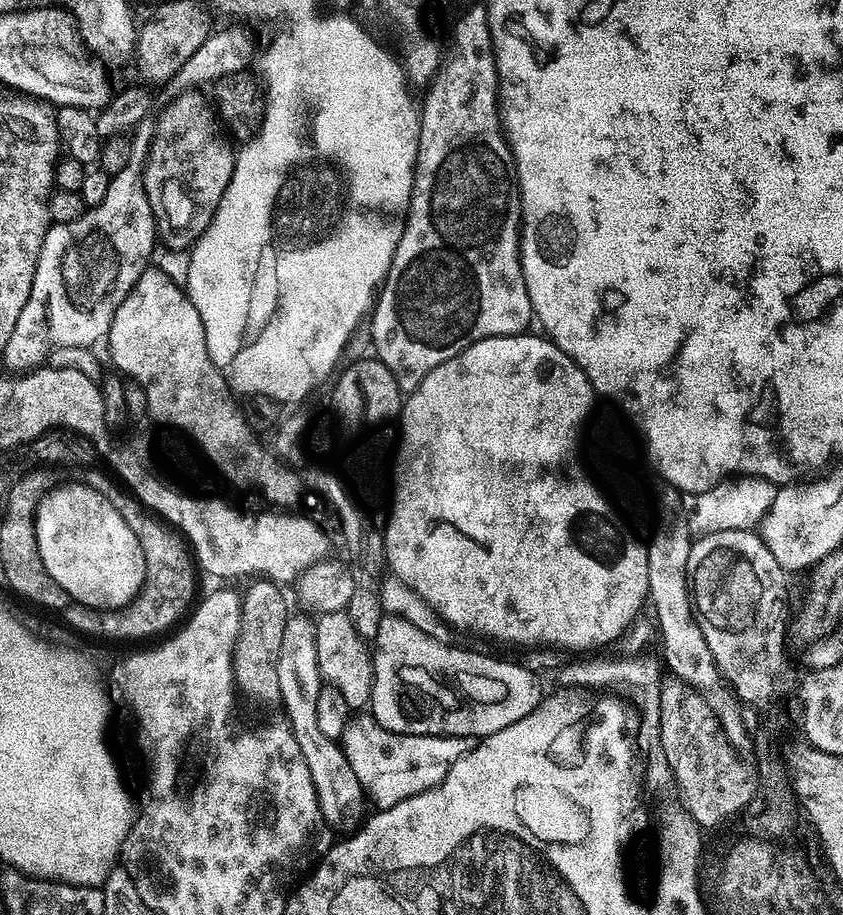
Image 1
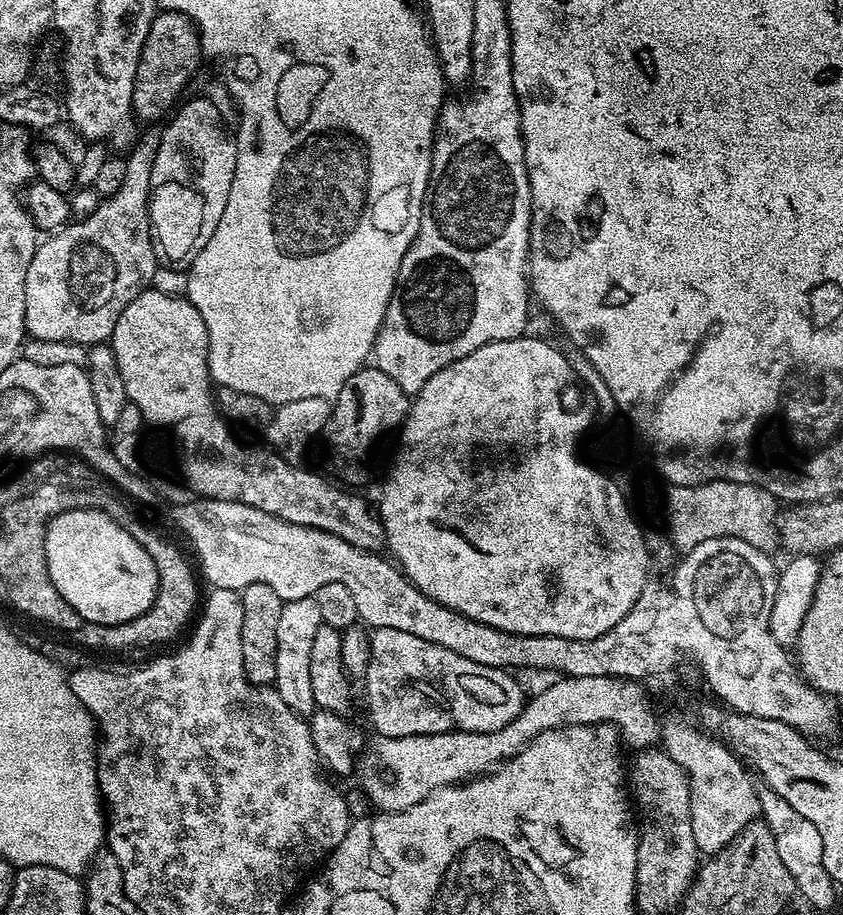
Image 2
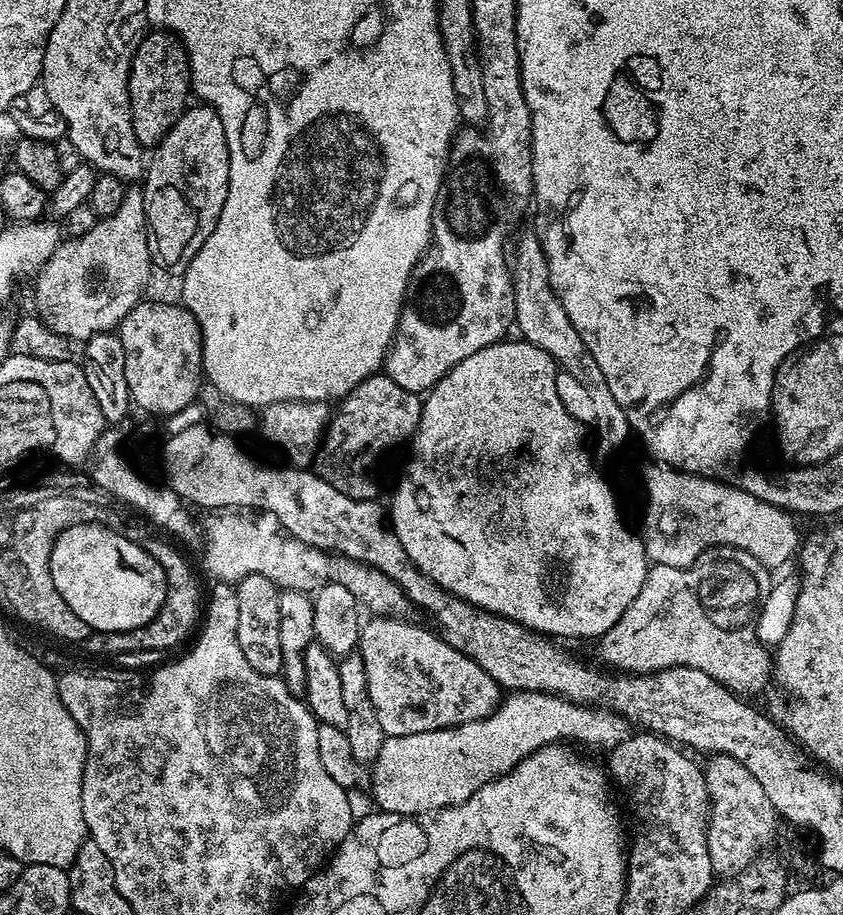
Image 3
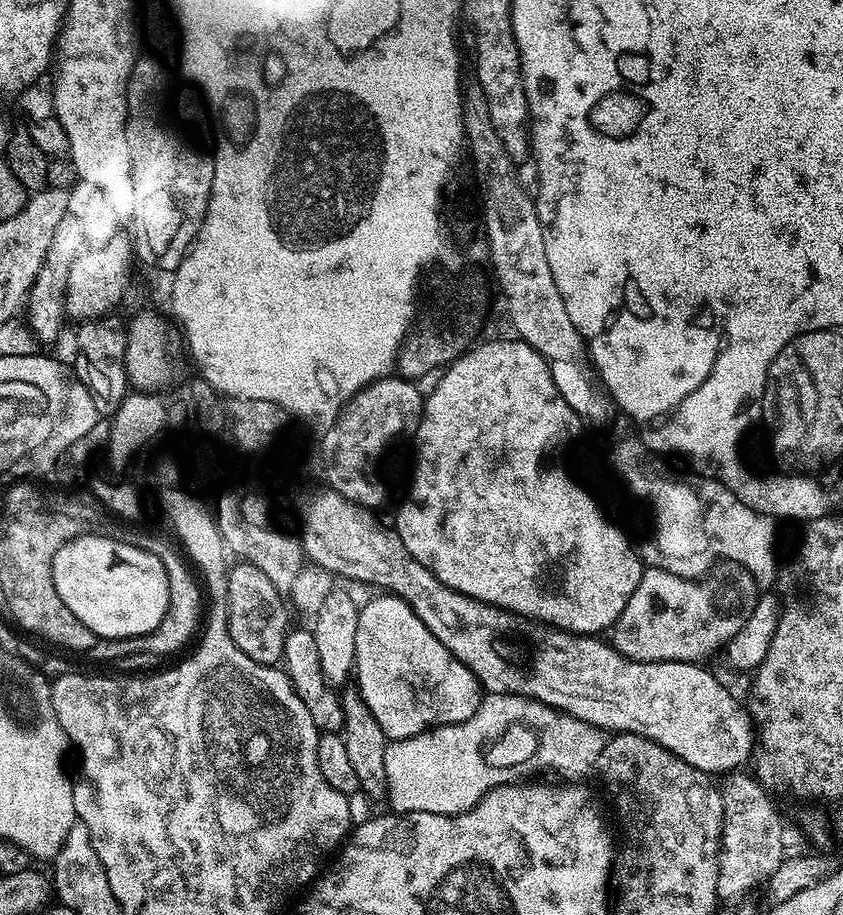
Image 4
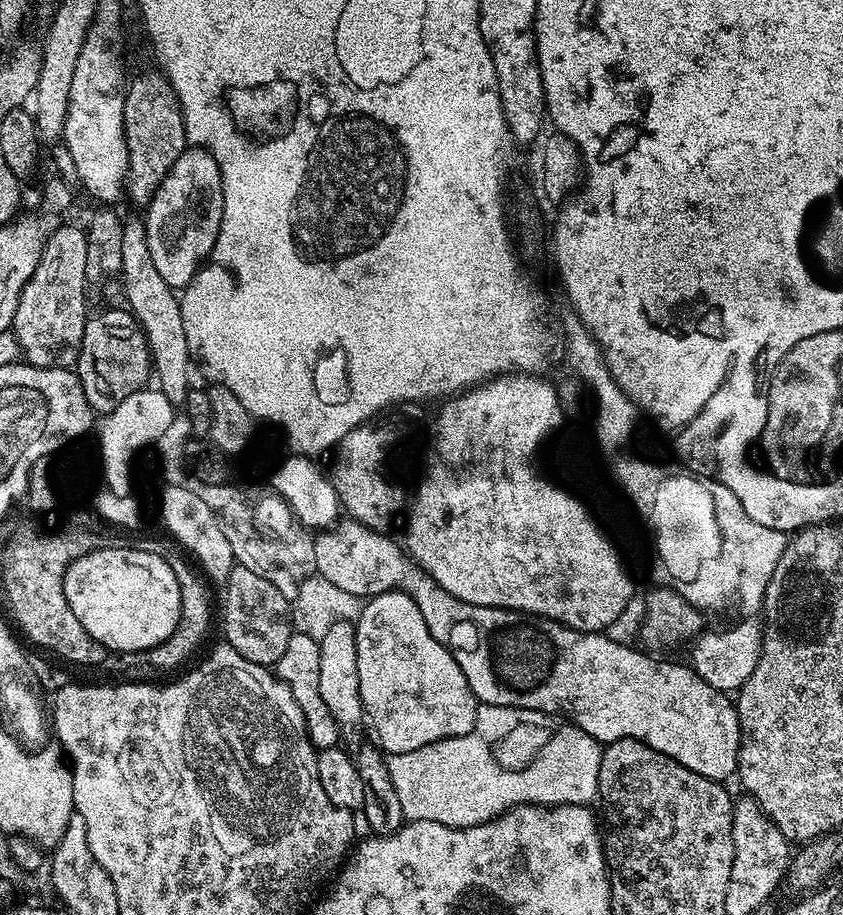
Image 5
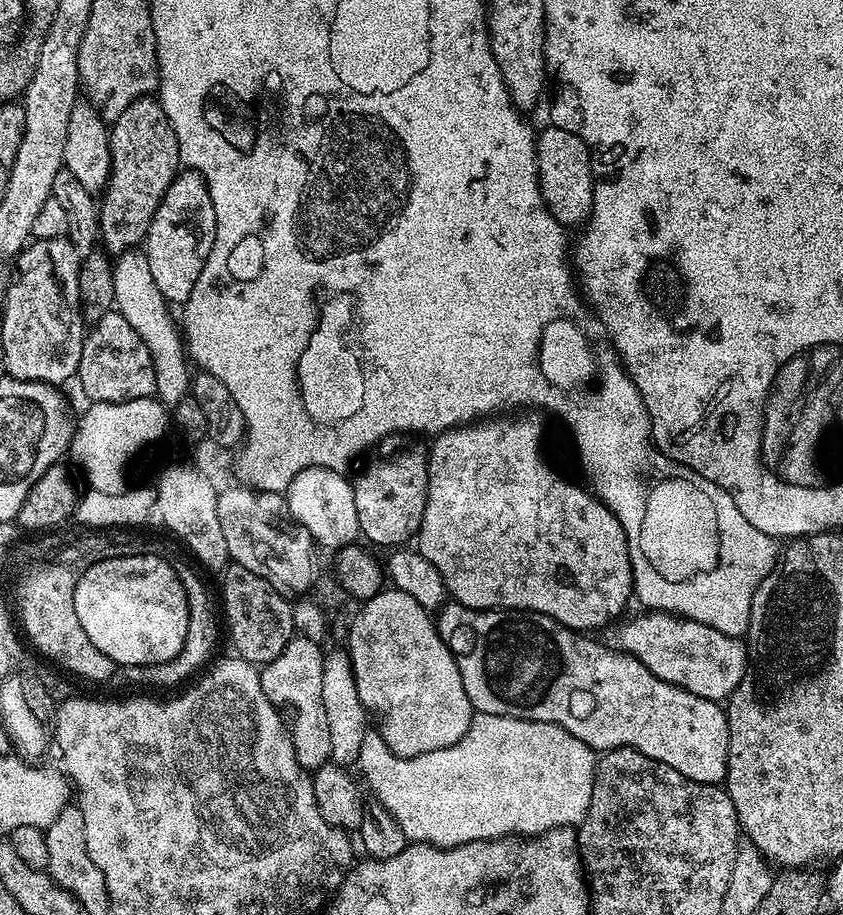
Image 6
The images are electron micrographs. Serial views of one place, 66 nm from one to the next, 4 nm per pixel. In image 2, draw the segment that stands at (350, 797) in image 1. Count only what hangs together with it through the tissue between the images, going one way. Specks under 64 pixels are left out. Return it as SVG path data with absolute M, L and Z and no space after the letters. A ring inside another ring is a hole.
M307 596L297 600L286 600L282 606L282 615L278 617L278 654L276 655L276 693L298 715L308 718L317 710L314 689L310 683L310 649L314 647L314 634L324 624L323 612L316 596Z

